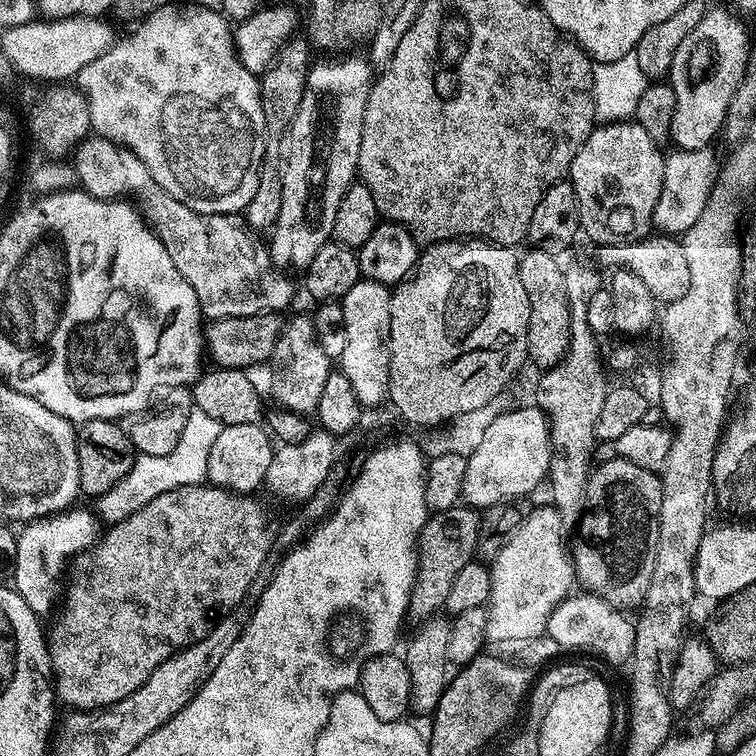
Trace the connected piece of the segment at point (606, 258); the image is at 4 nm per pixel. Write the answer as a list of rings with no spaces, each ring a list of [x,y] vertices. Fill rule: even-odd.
[[[652,234],[642,240],[630,240],[618,244],[602,244],[595,251],[597,260],[595,260],[595,263],[597,265],[605,264],[608,270],[624,269],[627,272],[638,274],[638,278],[642,278],[642,282],[646,282],[650,294],[654,294],[654,298],[661,305],[678,302],[678,298],[682,298],[682,294],[686,294],[686,290],[690,290],[690,265],[686,263],[686,250],[683,243],[671,235]]]

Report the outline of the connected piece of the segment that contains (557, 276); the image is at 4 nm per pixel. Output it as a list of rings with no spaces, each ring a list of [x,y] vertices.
[[[540,248],[528,250],[525,256],[519,257],[520,261],[520,281],[522,287],[526,289],[526,298],[530,298],[530,326],[526,334],[528,343],[528,360],[536,363],[540,370],[547,370],[560,364],[564,360],[565,354],[570,346],[570,302],[566,298],[566,278],[564,268],[559,264],[557,257],[550,252],[543,252]]]

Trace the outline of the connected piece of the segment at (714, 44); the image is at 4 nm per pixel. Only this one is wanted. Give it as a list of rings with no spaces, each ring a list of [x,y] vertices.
[[[716,6],[709,7],[702,22],[698,22],[698,26],[694,26],[694,30],[690,30],[686,38],[682,38],[678,51],[674,54],[672,69],[667,75],[676,99],[670,140],[677,149],[696,150],[707,148],[713,143],[711,140],[719,134],[724,119],[730,116],[732,99],[736,91],[740,89],[741,82],[744,81],[744,75],[748,69],[749,51],[747,26],[734,13],[723,12]]]

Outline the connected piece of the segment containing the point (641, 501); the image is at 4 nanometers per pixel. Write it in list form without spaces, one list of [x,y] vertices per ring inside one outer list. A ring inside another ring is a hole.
[[[608,458],[593,467],[586,486],[586,498],[582,511],[575,521],[576,541],[570,544],[570,555],[575,579],[585,593],[604,599],[610,606],[627,610],[639,609],[650,586],[650,574],[654,574],[654,558],[658,546],[658,514],[662,510],[662,480],[650,470],[642,470],[629,460]]]

